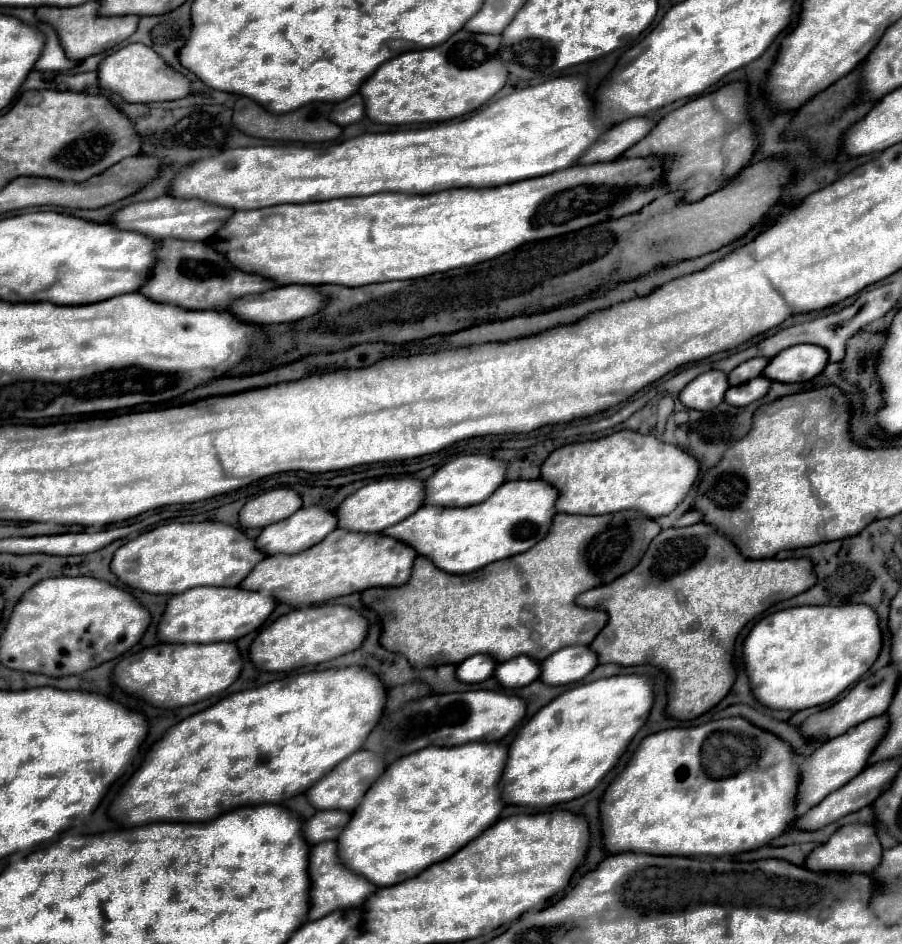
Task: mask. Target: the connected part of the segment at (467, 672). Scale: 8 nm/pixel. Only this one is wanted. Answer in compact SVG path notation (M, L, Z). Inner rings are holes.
M488 655L468 657L456 667L456 679L462 683L480 683L492 675L492 667L496 667L496 661Z

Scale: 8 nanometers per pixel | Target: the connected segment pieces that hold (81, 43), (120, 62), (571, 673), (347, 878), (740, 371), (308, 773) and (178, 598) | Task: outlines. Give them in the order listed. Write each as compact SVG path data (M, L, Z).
M84 3L80 7L66 7L66 9L40 7L40 9L36 9L36 17L42 23L48 23L48 25L52 25L56 29L62 49L64 49L66 57L72 59L72 61L82 61L82 59L86 59L90 55L110 51L118 43L126 41L136 31L136 23L138 23L136 15L100 17L98 15L98 3Z
M132 43L120 51L104 57L98 65L98 85L100 89L110 89L118 93L126 103L154 103L154 101L174 101L190 93L190 81L170 69L156 51L144 47L142 43Z
M564 647L540 663L540 681L546 685L576 683L584 679L596 665L596 653L590 651L590 647Z
M334 841L318 843L310 849L308 877L310 877L310 909L308 909L306 923L322 919L324 915L338 911L338 909L360 907L372 891L378 891L378 887L372 887L372 883L364 879L356 879L356 875L348 875L348 871L344 871L340 863L336 863L336 843Z
M756 357L756 359L750 359L750 361L744 361L742 365L738 365L736 369L732 369L728 373L728 383L730 385L740 385L740 383L746 383L748 379L754 379L762 373L764 365L768 363L768 359L764 357Z
M362 667L288 675L258 689L254 687L232 693L216 705L170 727L146 753L142 765L122 785L108 809L108 815L122 827L140 827L144 823L162 821L202 823L236 807L282 803L304 793L312 783L332 771L340 759L358 751L368 733L376 727L384 703L384 685L374 673Z
M196 587L172 595L158 623L160 643L216 643L236 641L258 627L274 611L276 599L264 591L244 591L238 587Z

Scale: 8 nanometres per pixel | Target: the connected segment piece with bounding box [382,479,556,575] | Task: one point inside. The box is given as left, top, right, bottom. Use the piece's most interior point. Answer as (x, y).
(518, 514)

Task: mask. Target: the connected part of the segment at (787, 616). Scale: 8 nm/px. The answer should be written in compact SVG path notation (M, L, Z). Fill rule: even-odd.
M864 605L790 607L760 619L742 643L742 659L756 701L774 711L800 711L834 701L876 661L882 633L876 611Z

